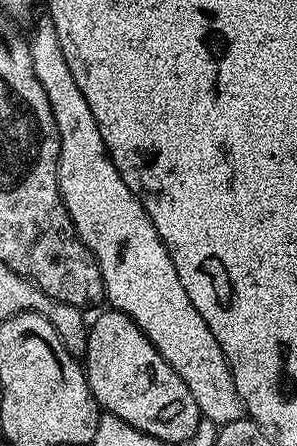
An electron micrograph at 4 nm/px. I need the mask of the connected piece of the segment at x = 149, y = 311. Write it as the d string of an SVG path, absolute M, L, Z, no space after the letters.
M43 17L36 25L35 32L29 35L29 42L33 53L33 73L37 73L37 81L41 81L49 97L49 105L53 109L53 117L59 130L59 192L75 226L75 234L93 252L101 269L106 302L114 310L129 316L141 329L141 333L149 337L157 353L165 357L165 361L174 369L177 377L185 381L189 393L193 393L193 401L197 401L197 409L202 418L217 425L244 418L245 408L237 393L235 378L229 369L219 339L213 337L213 333L209 333L205 317L201 317L201 313L197 313L197 308L193 306L193 301L189 301L189 293L185 293L185 285L181 285L181 277L177 275L177 269L173 269L173 261L157 229L153 229L153 221L149 221L149 213L145 213L136 195L127 199L127 194L131 191L129 185L121 181L121 173L117 173L109 157L107 146L101 137L101 129L97 129L97 121L93 121L93 112L90 111L85 97L81 97L81 89L77 89L73 73L69 73L65 53L61 53L57 29L53 29L50 18Z

